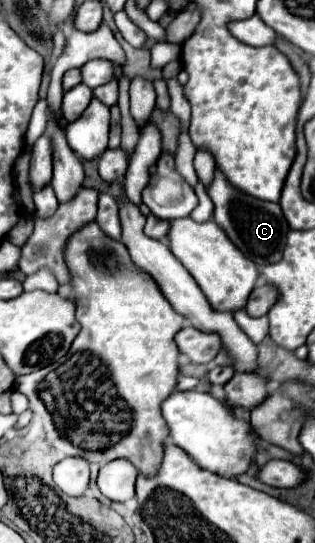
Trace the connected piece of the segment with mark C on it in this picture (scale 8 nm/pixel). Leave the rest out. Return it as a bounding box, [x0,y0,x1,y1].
[208,169,288,265]

